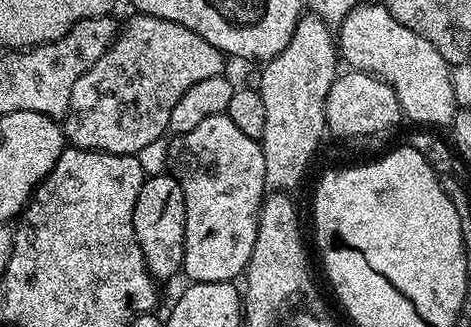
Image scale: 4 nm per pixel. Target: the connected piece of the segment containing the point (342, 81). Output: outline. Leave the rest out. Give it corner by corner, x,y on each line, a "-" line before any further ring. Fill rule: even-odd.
358,72
340,73
329,88
329,96
325,100
325,120
327,130
335,133
339,140
360,138
363,134
379,134
383,130
391,130
398,122
404,121
401,104
397,104
397,96
389,84
372,74

